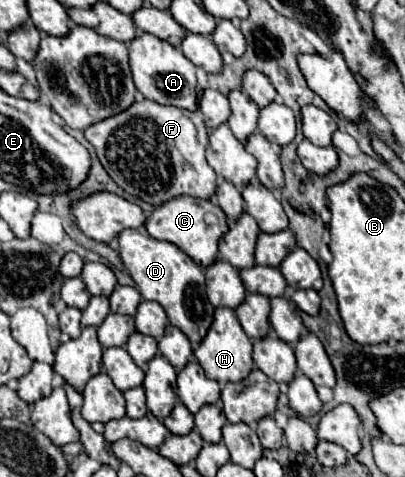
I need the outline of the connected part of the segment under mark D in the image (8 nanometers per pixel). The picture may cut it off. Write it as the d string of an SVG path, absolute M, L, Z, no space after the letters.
M123 229L117 235L117 243L119 257L129 269L129 275L133 277L141 297L147 301L157 301L165 309L169 321L179 327L193 345L199 343L205 337L215 311L205 293L205 273L201 271L201 267L193 259L189 259L189 255L185 255L177 245L157 241L141 229Z

